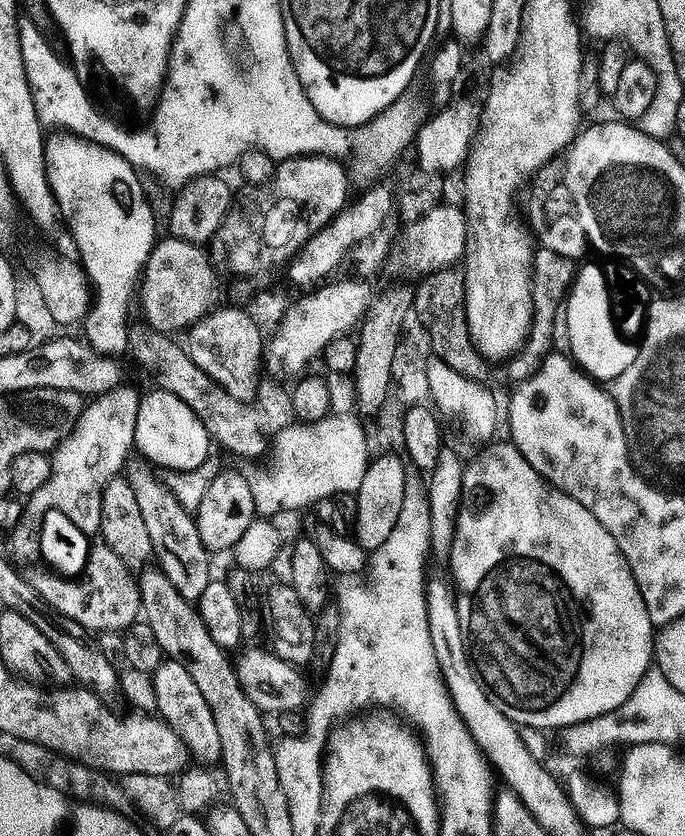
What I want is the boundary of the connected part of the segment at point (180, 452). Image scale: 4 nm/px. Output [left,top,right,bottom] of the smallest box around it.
[135,391,214,472]

